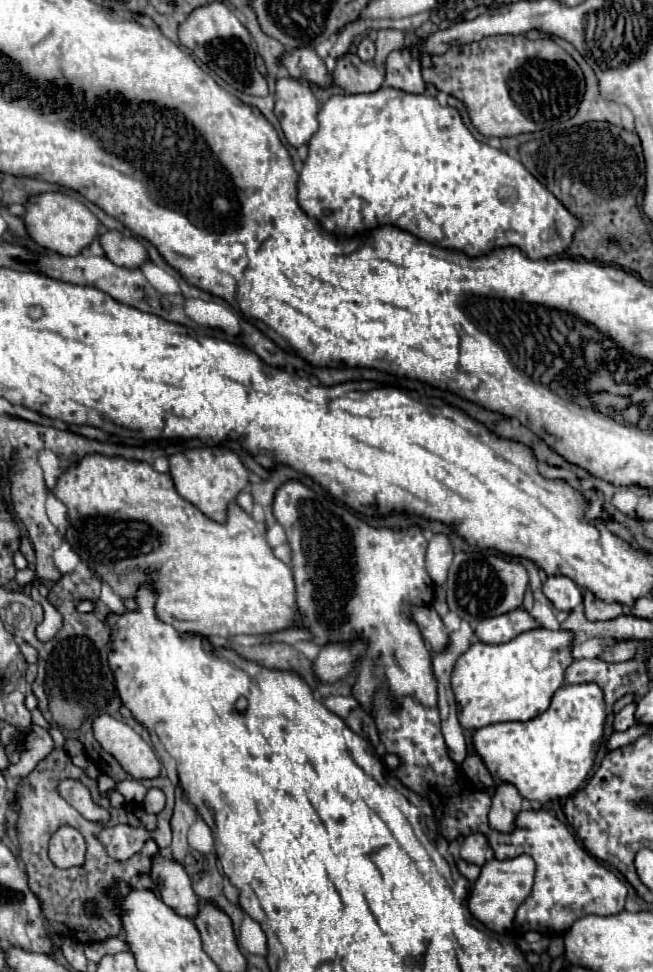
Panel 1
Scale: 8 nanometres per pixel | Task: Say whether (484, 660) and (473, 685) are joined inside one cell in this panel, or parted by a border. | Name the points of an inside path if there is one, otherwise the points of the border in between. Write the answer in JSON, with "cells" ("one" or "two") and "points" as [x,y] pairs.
{"cells":"one","points":[[474,685]]}

